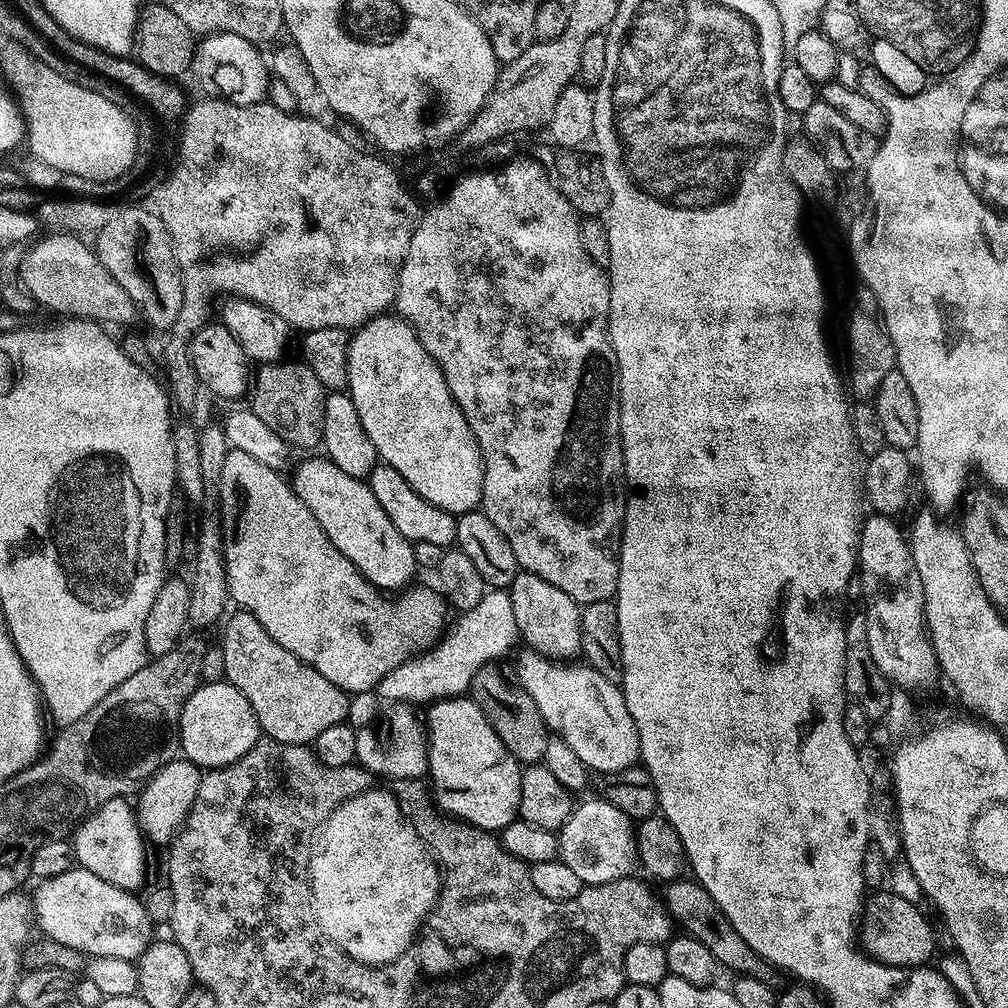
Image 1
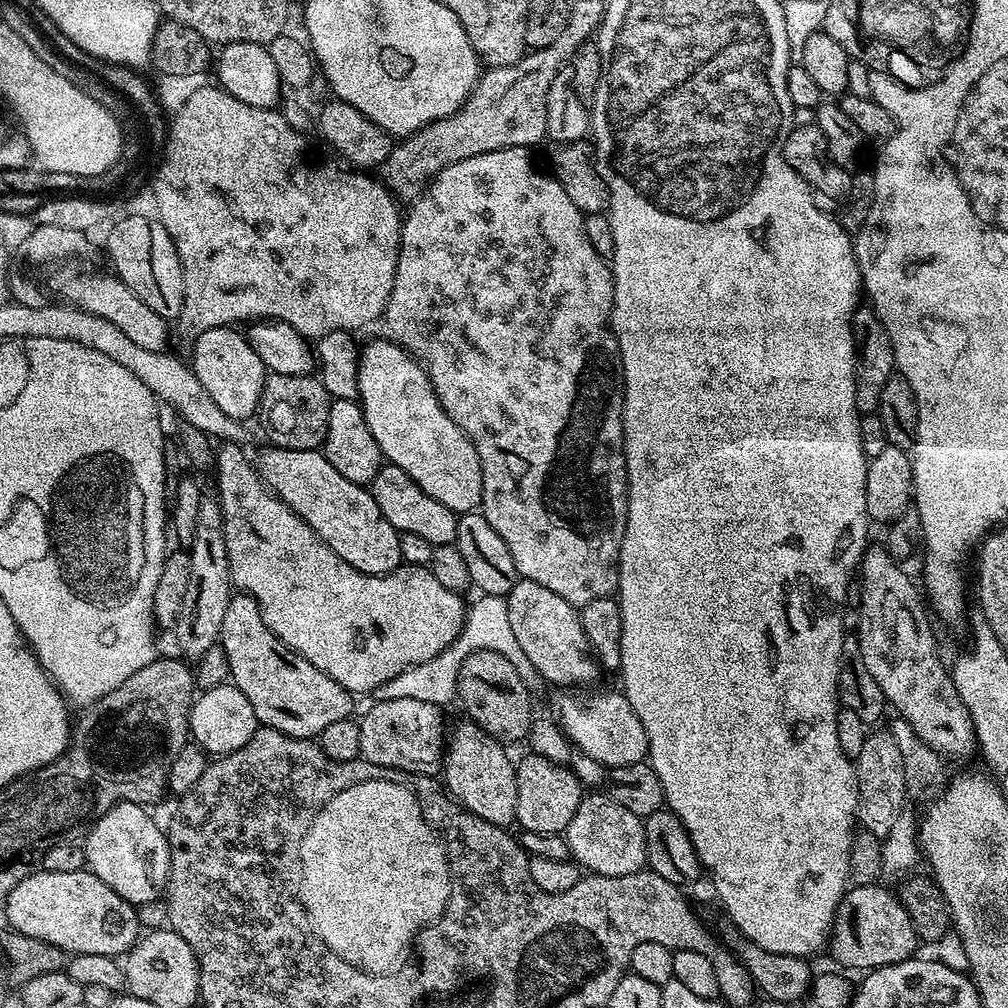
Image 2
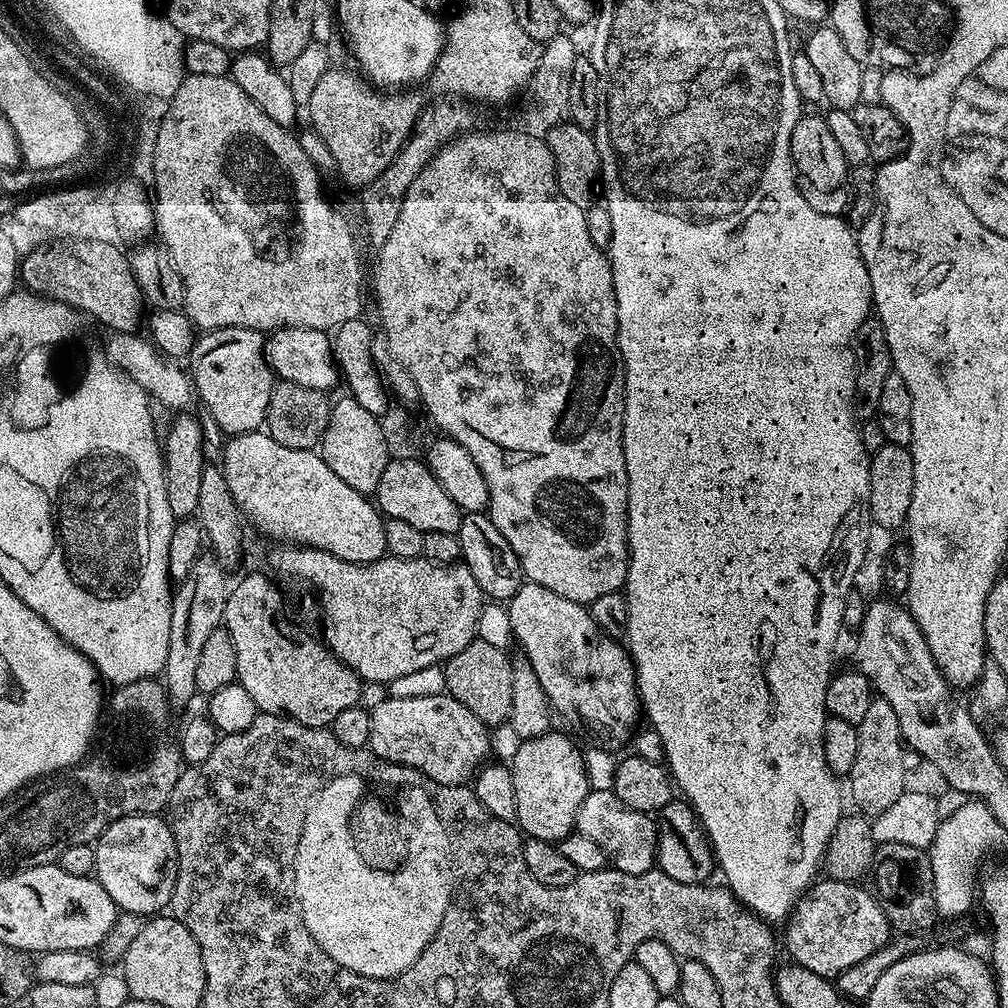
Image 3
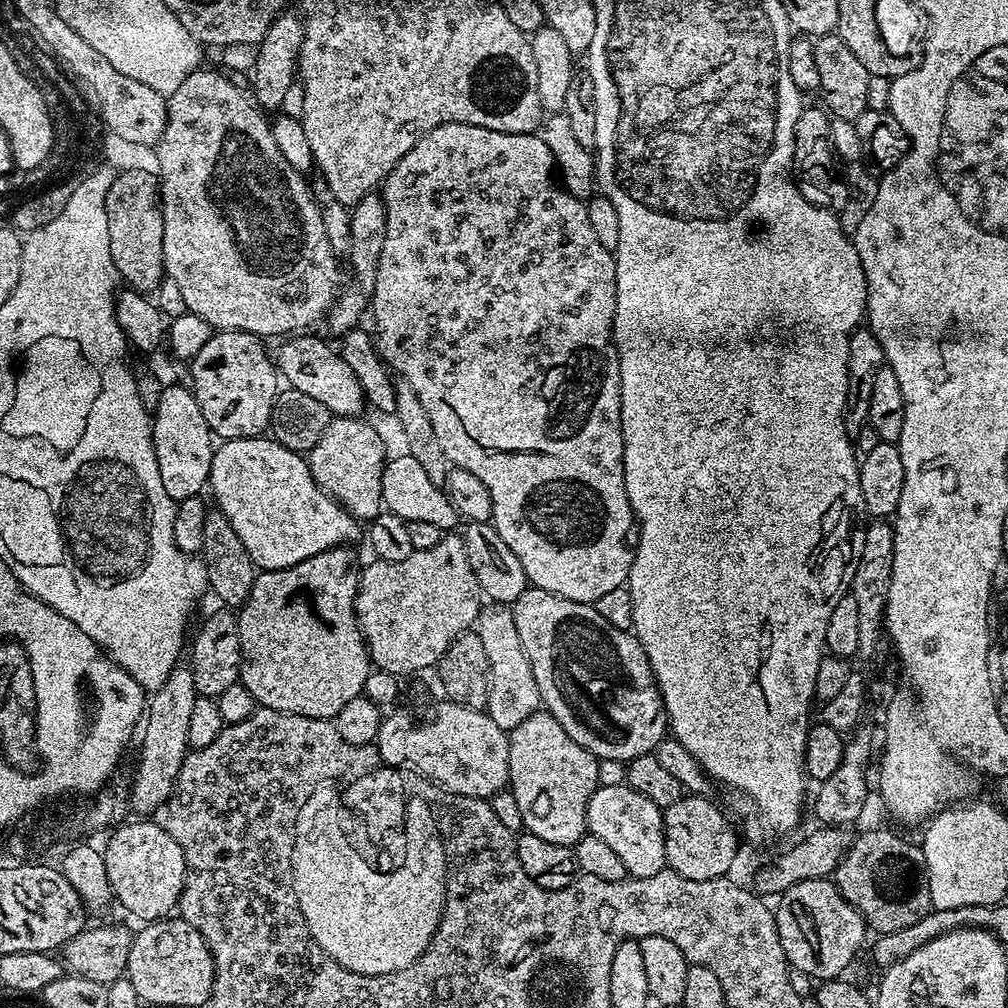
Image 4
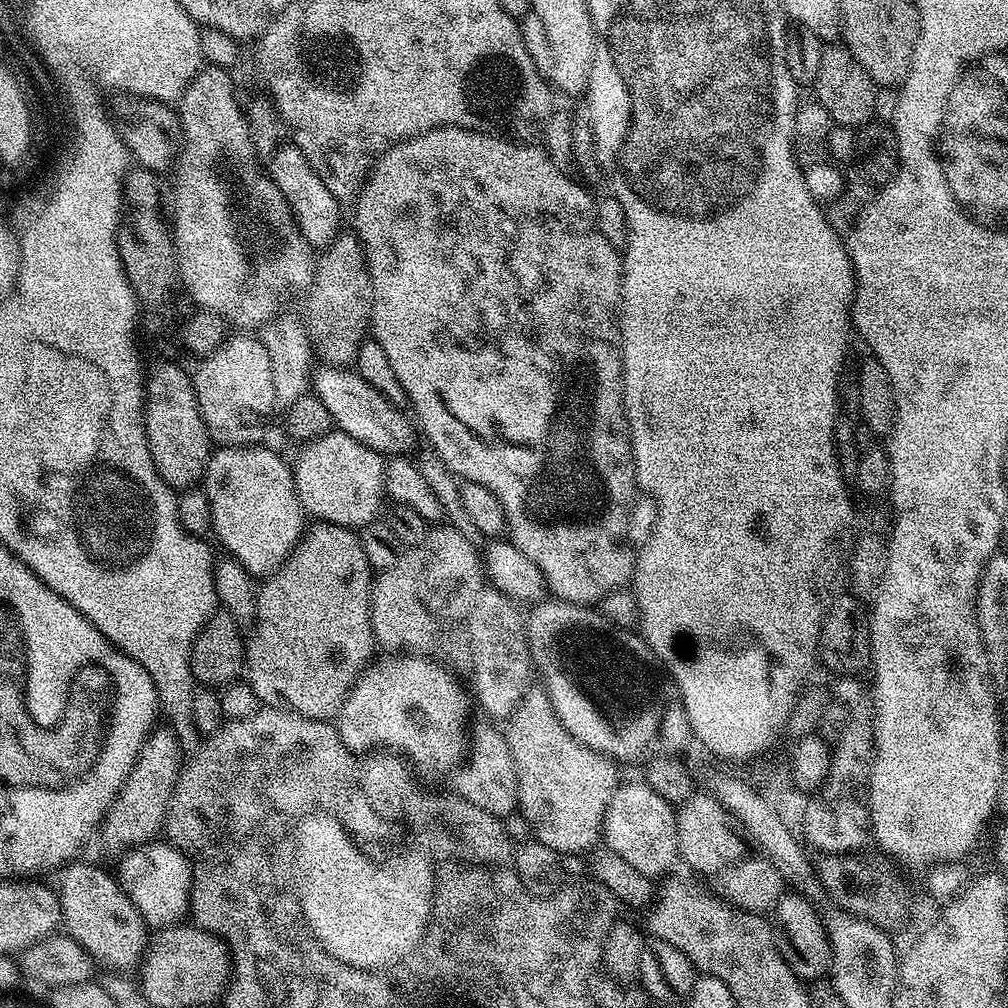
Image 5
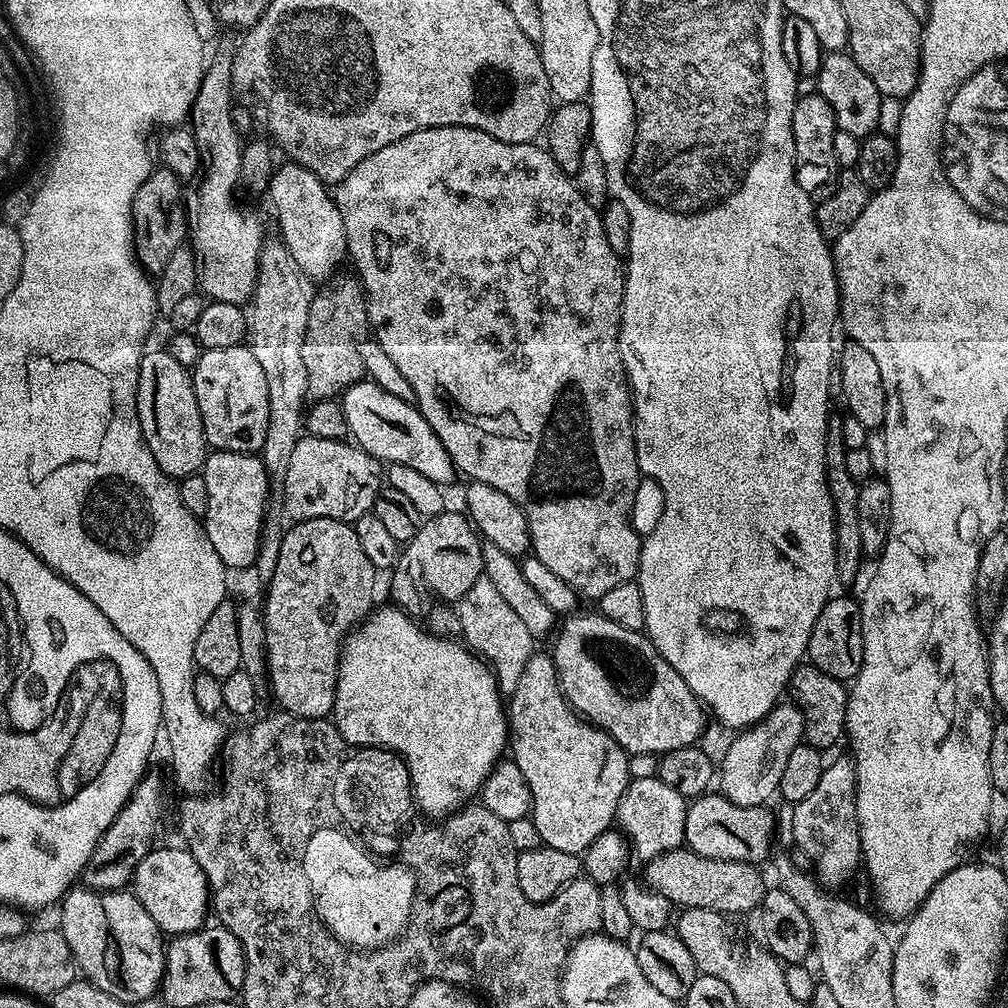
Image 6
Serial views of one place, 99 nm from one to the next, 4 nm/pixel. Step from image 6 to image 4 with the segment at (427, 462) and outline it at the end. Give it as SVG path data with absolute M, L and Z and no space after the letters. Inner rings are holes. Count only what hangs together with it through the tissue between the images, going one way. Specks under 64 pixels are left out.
M296 334L281 343L285 344L280 348L280 360L278 356L279 375L283 379L285 376L291 387L302 390L302 394L310 394L310 398L322 402L322 406L332 411L333 417L360 416L366 401L358 378L354 378L354 370L346 366L343 356L333 345L331 348L326 341L308 335L312 334Z

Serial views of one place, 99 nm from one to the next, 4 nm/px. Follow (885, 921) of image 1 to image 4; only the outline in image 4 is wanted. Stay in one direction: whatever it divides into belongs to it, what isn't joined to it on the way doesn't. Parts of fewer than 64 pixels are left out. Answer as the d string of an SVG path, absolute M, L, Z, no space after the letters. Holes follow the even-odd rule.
M831 879L803 880L790 886L780 893L774 911L778 938L789 965L797 973L813 976L816 982L843 977L864 944L866 925L862 914L844 900Z

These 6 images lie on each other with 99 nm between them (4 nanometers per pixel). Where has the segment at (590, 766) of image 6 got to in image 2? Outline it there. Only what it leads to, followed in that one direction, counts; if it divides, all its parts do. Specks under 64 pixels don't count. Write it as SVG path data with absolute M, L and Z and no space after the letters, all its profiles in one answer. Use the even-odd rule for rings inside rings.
M528 754L524 761L516 764L518 806L515 823L521 824L519 827L523 831L563 833L570 826L570 818L574 818L582 799L580 780L572 770L535 754Z

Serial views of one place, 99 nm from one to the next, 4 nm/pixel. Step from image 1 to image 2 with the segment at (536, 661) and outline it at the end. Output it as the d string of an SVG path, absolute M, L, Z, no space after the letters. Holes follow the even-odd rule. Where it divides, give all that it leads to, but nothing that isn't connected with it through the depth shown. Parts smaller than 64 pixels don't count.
M623 691L600 692L597 696L590 697L585 704L576 696L560 696L556 700L556 712L565 736L579 751L581 748L590 759L605 764L605 769L611 770L618 766L642 764L647 761L646 730L638 714L634 714L634 706L630 706Z

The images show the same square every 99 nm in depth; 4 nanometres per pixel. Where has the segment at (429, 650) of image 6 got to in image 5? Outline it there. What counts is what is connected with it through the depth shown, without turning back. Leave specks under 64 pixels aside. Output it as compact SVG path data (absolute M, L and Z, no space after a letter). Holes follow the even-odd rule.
M424 654L385 657L369 663L342 702L340 715L334 720L342 742L353 754L364 754L381 746L401 748L396 750L403 753L414 768L416 763L417 773L425 772L428 776L455 773L470 747L470 696L456 681L459 680L457 673L439 659L427 660Z

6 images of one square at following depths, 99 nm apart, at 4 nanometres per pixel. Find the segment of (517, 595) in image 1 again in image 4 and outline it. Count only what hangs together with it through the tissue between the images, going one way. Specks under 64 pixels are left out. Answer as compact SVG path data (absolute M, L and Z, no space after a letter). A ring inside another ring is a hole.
M531 586L516 599L512 613L530 670L534 670L534 682L538 682L541 705L558 718L578 746L590 750L590 754L604 762L627 762L655 751L669 731L667 712L645 648L635 634L610 626L593 605L570 602Z

